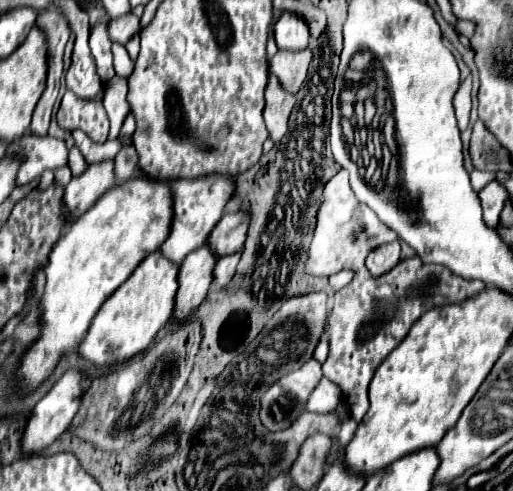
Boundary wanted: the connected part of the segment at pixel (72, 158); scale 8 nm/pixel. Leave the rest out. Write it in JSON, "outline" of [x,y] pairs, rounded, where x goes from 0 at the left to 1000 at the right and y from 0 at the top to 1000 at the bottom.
{"outline":[[[144,295],[135,308],[133,338],[142,360],[152,360],[158,356],[173,338],[150,295]]]}

